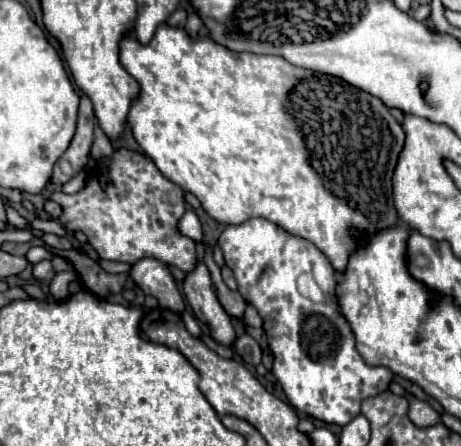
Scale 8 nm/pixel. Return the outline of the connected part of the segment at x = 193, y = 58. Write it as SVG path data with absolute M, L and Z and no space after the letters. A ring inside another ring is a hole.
M163 23L153 39L147 45L141 45L133 31L125 33L121 43L119 43L119 61L131 73L131 77L139 83L139 97L137 101L131 103L127 123L131 123L131 131L139 147L147 157L153 159L157 169L175 185L179 185L183 191L193 193L203 209L217 219L219 223L225 225L237 225L241 221L247 221L249 217L265 217L273 221L275 225L281 225L283 229L289 229L289 233L297 233L297 237L305 237L313 241L331 261L331 265L341 271L347 265L349 253L359 247L359 241L349 237L349 229L357 231L379 231L385 227L393 227L397 223L397 213L393 209L393 199L391 199L391 175L393 175L393 165L397 165L397 153L401 153L401 145L405 139L403 127L395 121L395 117L389 113L389 109L373 95L349 85L347 81L323 73L315 73L309 69L301 69L291 65L279 55L255 55L247 51L231 51L219 43L215 43L211 37L191 37L183 27L171 27ZM303 97L321 97L321 105L315 107L315 101L303 99Z

